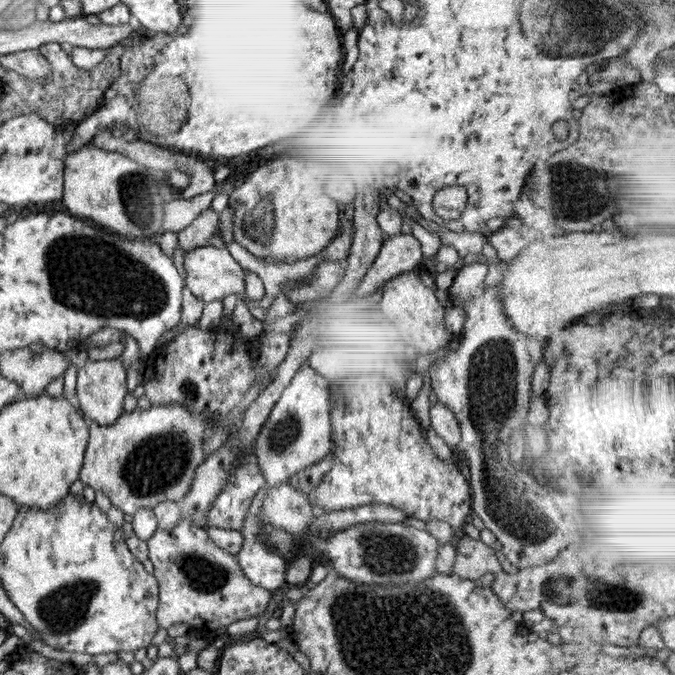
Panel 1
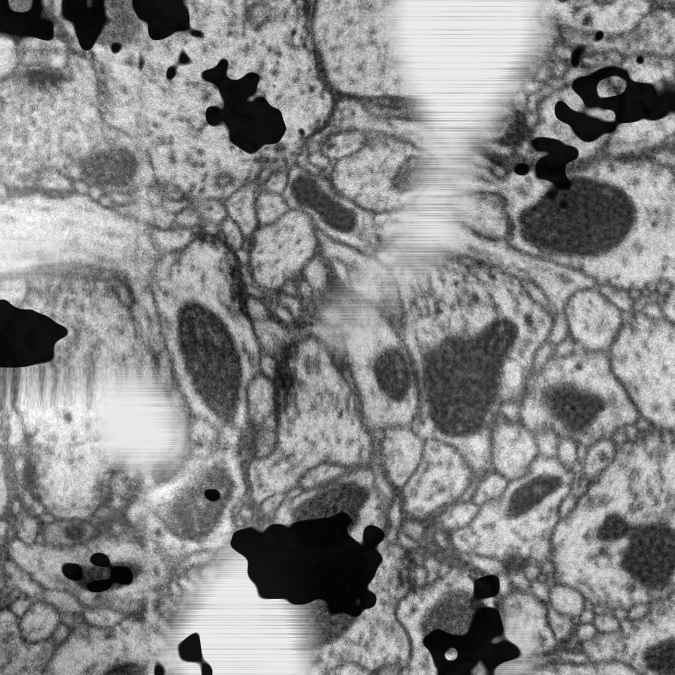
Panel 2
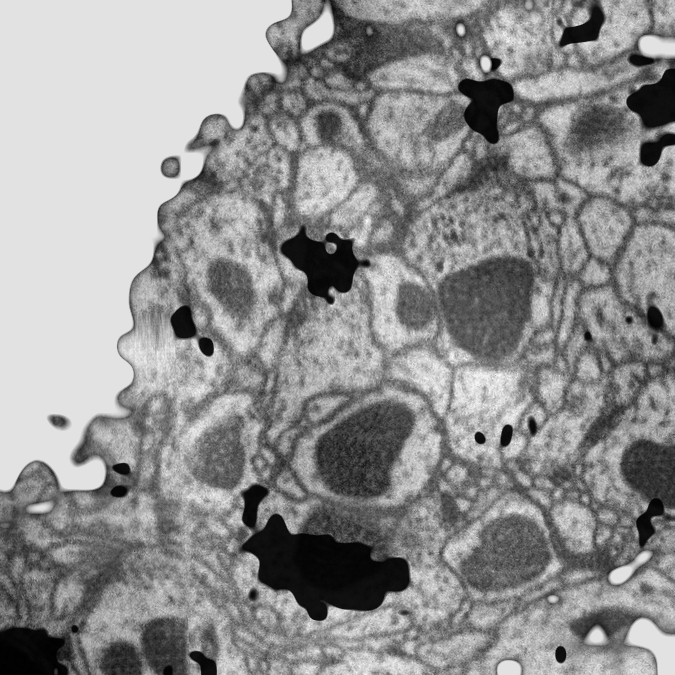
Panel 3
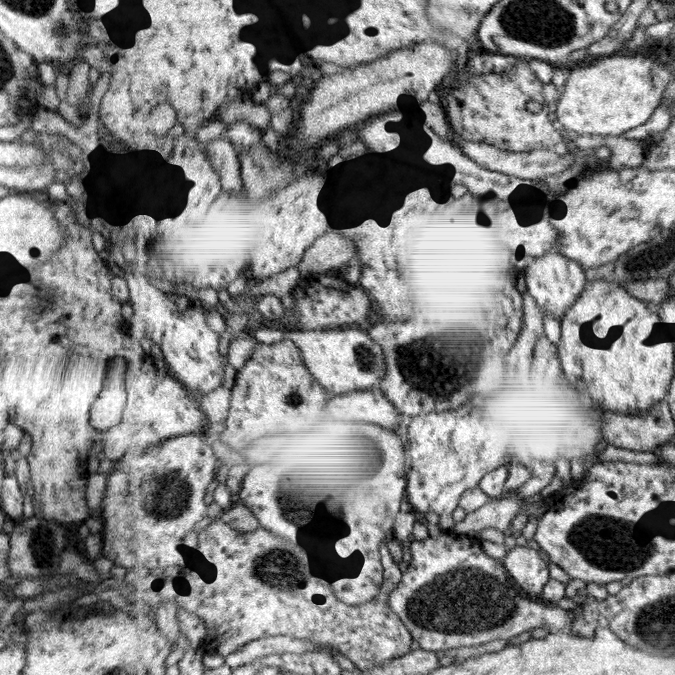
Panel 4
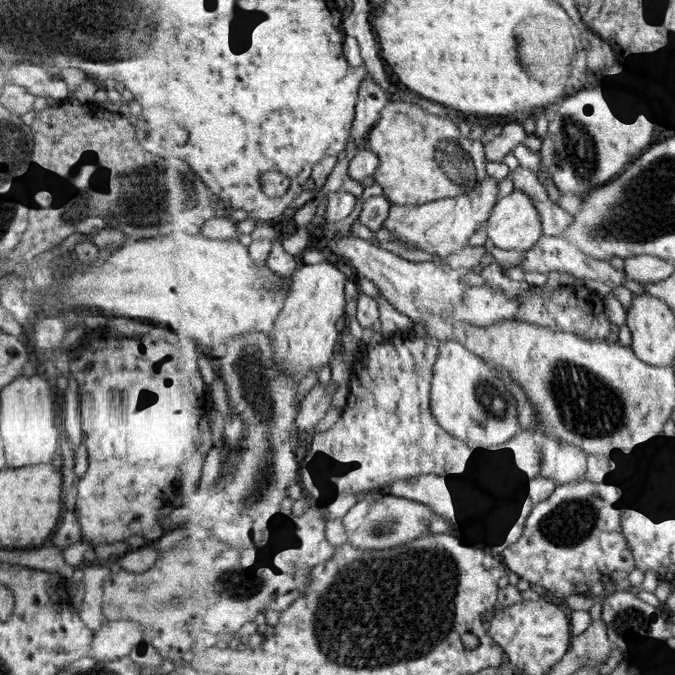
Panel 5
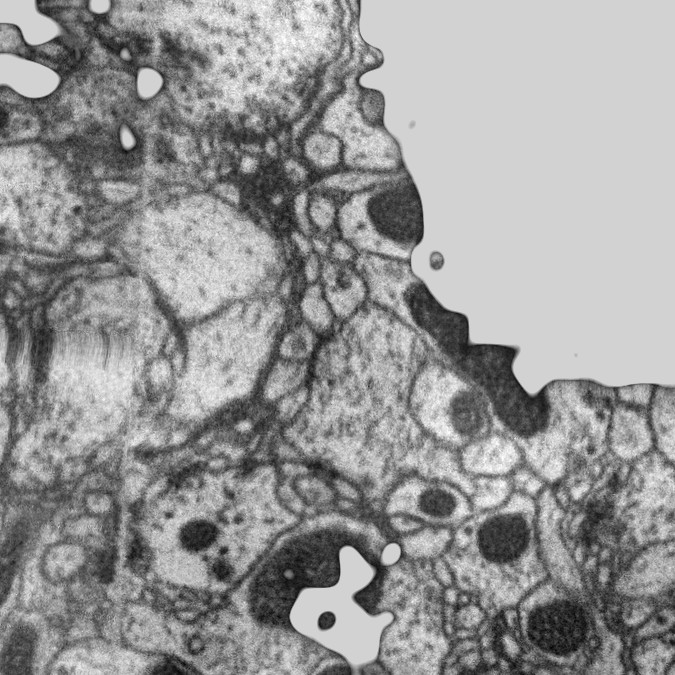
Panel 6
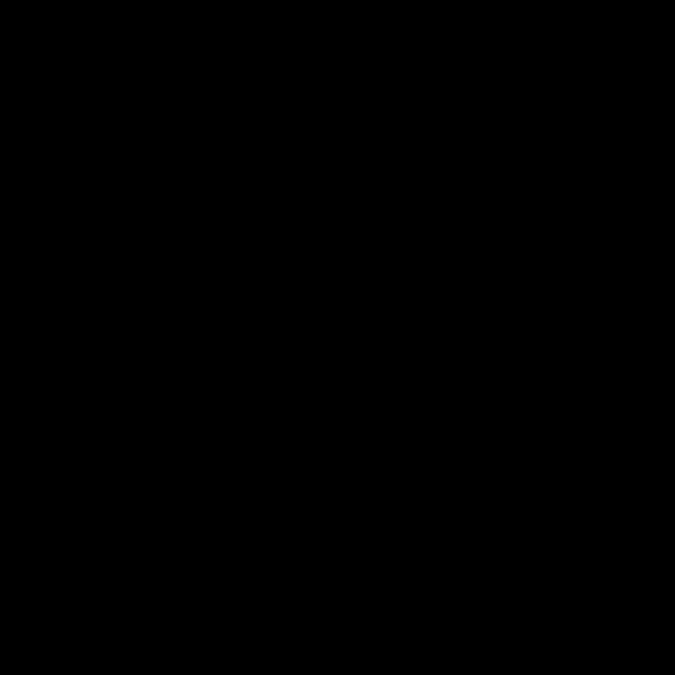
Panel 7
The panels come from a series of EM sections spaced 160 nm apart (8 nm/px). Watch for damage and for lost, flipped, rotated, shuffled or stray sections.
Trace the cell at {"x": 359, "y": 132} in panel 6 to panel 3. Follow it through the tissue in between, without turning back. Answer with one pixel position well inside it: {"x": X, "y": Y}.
{"x": 420, "y": 133}

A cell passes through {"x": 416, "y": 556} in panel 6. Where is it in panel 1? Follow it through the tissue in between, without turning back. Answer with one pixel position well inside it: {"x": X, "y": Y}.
{"x": 264, "y": 567}

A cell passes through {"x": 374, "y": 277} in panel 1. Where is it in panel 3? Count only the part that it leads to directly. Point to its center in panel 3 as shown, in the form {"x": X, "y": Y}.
{"x": 283, "y": 129}

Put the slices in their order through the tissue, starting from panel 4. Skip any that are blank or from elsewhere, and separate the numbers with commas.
4, 3, 2, 1, 5, 6

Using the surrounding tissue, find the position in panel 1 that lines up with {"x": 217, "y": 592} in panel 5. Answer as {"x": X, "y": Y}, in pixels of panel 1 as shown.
{"x": 560, "y": 596}

